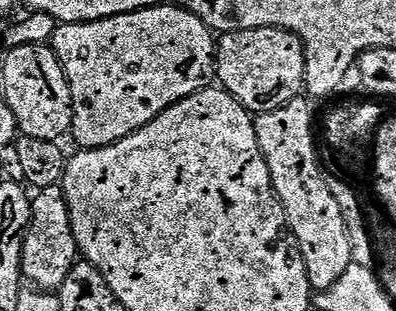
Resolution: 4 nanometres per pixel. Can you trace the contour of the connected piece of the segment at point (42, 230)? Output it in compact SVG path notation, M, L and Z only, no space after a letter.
M58 184L40 189L32 201L32 222L24 238L22 275L40 289L57 290L80 255L80 248L71 226L70 206L64 187Z

